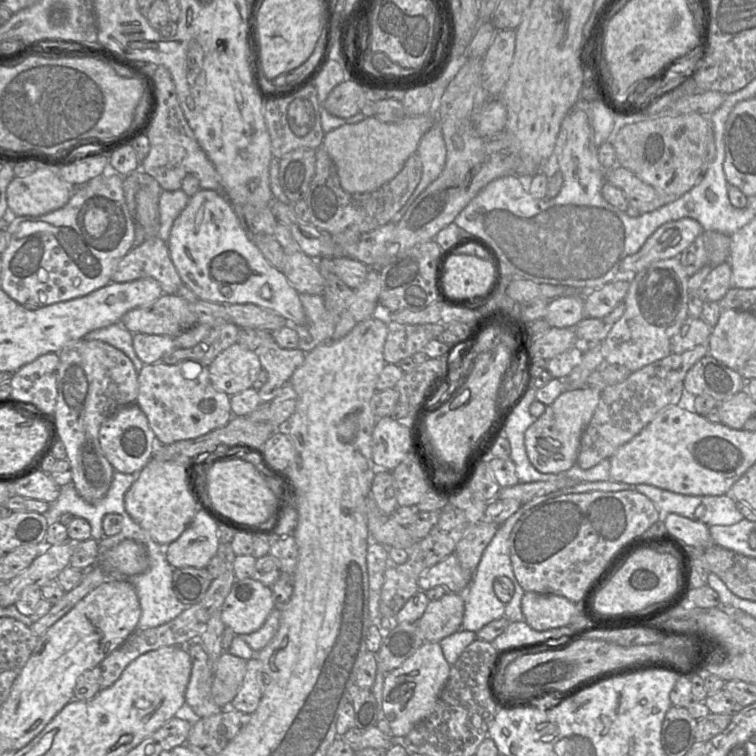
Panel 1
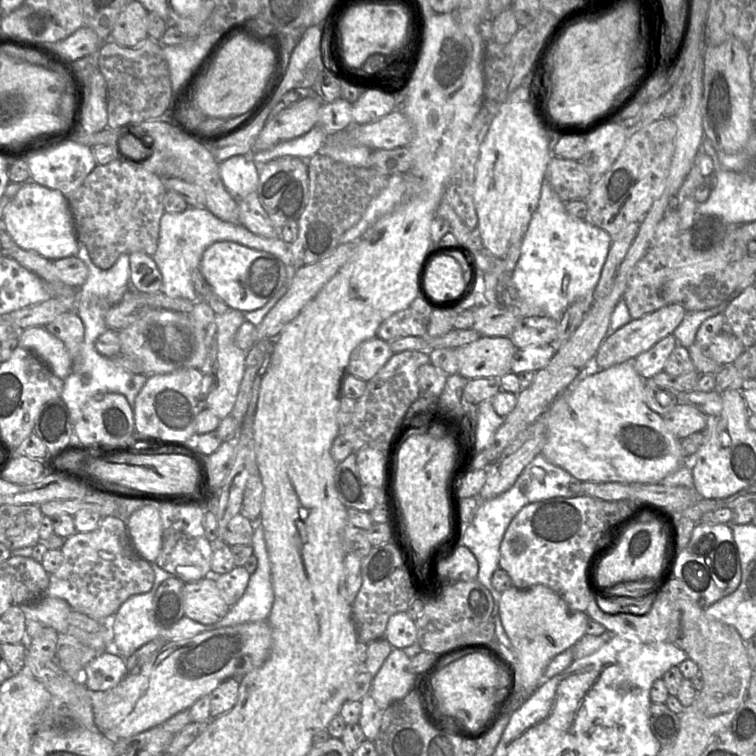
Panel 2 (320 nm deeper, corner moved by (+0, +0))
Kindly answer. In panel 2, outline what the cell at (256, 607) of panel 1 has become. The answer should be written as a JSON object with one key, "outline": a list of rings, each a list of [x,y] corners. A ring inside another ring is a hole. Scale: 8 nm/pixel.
{"outline":[[[214,576],[185,583],[183,607],[185,616],[203,625],[220,621],[230,609]]]}

